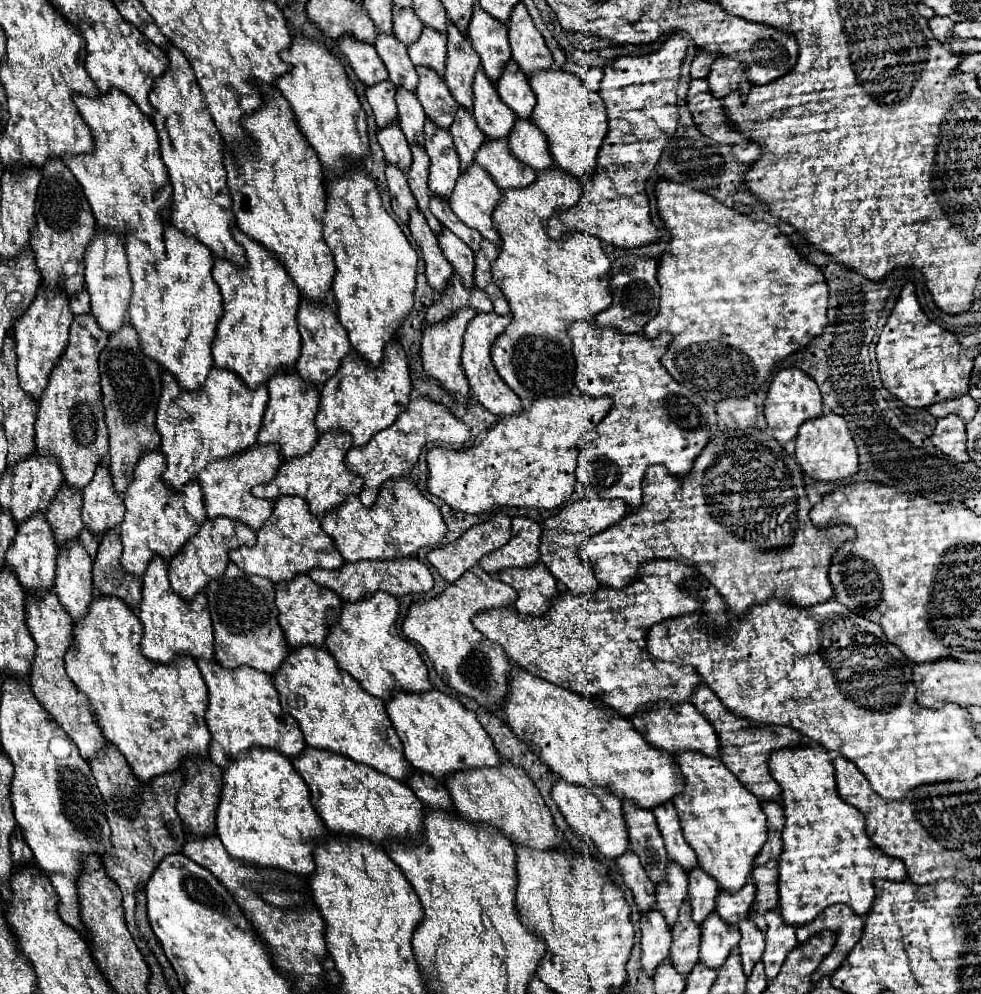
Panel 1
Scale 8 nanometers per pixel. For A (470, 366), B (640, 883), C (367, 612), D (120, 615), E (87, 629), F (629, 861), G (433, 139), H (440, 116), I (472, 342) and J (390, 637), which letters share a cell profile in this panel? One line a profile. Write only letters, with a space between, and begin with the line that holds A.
A I
B F
C J
D E
G
H

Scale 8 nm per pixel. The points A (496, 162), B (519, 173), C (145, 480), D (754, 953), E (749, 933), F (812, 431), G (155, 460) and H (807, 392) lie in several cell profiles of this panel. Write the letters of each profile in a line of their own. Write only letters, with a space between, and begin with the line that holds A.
A B
C G
D E
F
H

